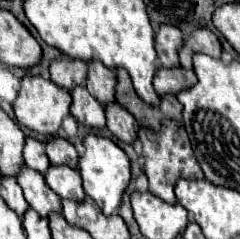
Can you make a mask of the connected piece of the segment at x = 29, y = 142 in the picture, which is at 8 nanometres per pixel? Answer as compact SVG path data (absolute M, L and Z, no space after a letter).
M26 138L26 146L24 146L24 162L28 168L44 174L50 168L50 160L46 156L44 144L36 138Z

